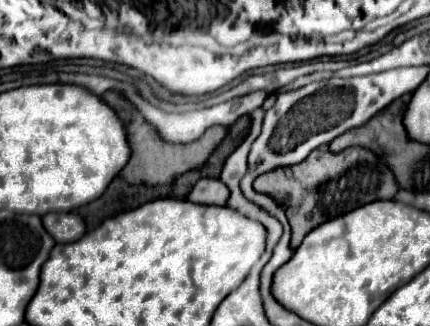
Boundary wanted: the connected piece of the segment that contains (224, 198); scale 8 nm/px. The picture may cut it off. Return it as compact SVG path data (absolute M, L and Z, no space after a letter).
M200 178L192 192L188 194L190 202L198 202L198 204L226 204L230 196L228 186L218 180L218 178Z

